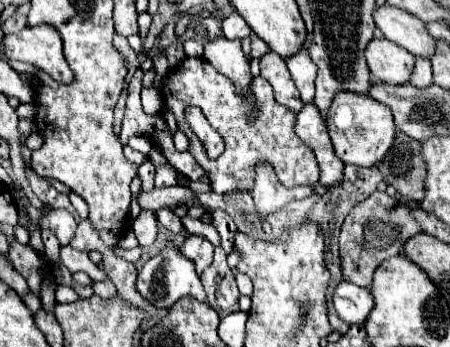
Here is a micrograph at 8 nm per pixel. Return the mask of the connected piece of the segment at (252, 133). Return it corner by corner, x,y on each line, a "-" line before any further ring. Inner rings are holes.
185,58
177,68
171,68
167,76
163,78
161,96
165,106
173,112
179,130
189,138
189,152
197,160
197,164
205,170
205,176
209,178
211,192
215,194
231,194
231,192
249,192
255,184
255,168
259,162
269,164
279,182
285,188
295,186
313,186
317,184
319,170
317,162
313,158
313,152
297,138
293,130
293,118
295,112
281,106
273,98
273,90
265,78
257,76
251,82
251,96
241,96
235,90
235,84
217,72
209,62
203,58
-
187,106
197,106
205,112
207,120
213,122
213,128
223,136
225,140
225,152
217,160
209,160
201,148
201,142
195,138
191,128
183,122
183,110
-
251,112
257,112
255,118
251,118

